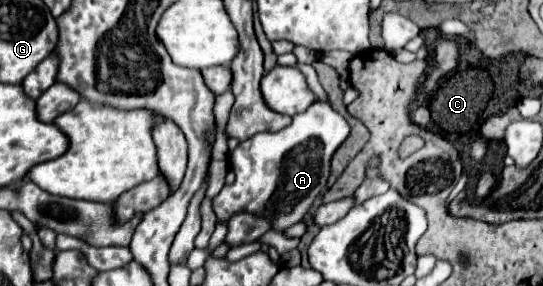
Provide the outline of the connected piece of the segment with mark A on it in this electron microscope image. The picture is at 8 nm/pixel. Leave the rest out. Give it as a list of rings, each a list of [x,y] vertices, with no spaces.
[[[316,100],[306,112],[296,114],[290,126],[274,134],[256,134],[240,142],[228,156],[236,180],[224,186],[212,200],[218,222],[230,222],[238,210],[270,218],[270,226],[274,226],[276,232],[284,232],[300,222],[310,212],[314,200],[326,190],[326,182],[332,174],[332,156],[348,134],[348,122],[334,112],[330,104],[320,104]]]

